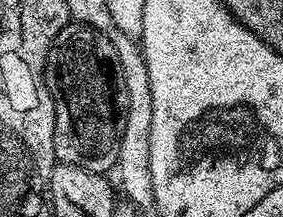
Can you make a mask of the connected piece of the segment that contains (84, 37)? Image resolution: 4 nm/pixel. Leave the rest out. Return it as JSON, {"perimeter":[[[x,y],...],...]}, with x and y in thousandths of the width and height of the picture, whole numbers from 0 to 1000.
{"perimeter":[[[247,97],[173,217],[173,258],[159,286],[159,387],[194,484],[187,664],[201,751],[346,797],[396,793],[420,724],[420,650],[449,576],[449,392],[435,392],[435,336],[420,263],[406,244],[406,207],[392,207],[392,189],[378,189],[364,152],[290,106]]]}

